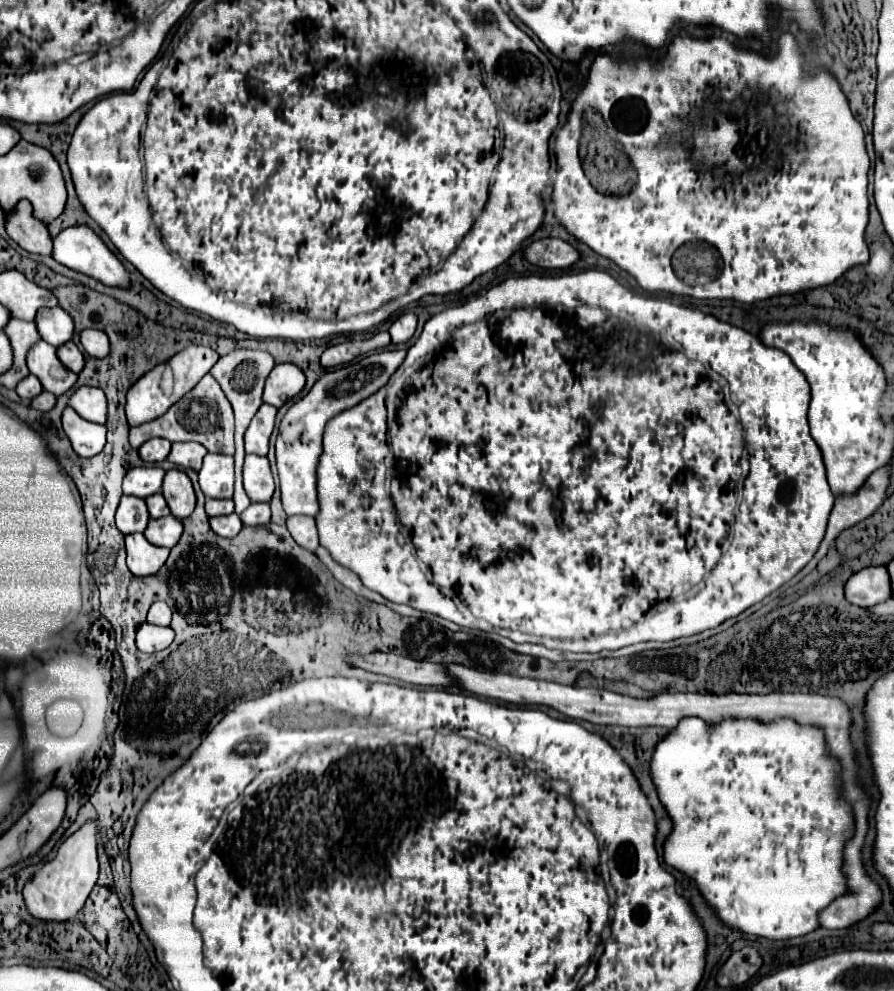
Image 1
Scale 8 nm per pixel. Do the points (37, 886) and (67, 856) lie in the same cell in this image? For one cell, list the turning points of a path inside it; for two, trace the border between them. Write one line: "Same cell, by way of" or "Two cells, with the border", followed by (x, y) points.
Same cell, by way of (47, 882)

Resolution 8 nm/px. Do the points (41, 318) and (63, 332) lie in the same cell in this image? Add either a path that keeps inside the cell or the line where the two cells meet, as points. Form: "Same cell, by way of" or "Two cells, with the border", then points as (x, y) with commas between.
Same cell, by way of (57, 335)

